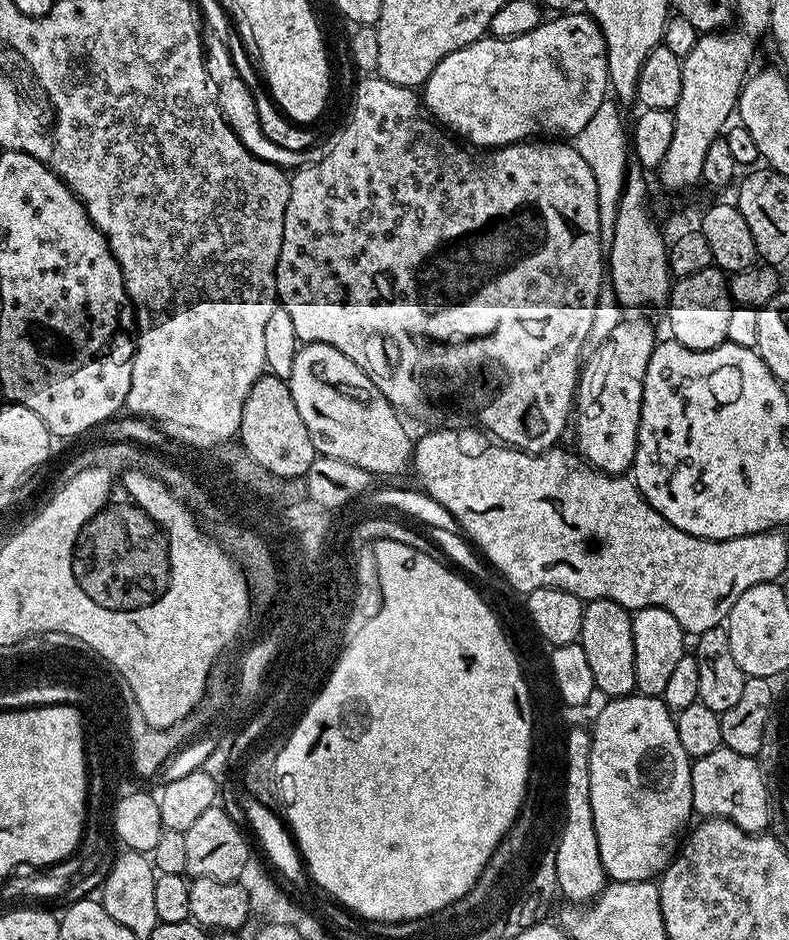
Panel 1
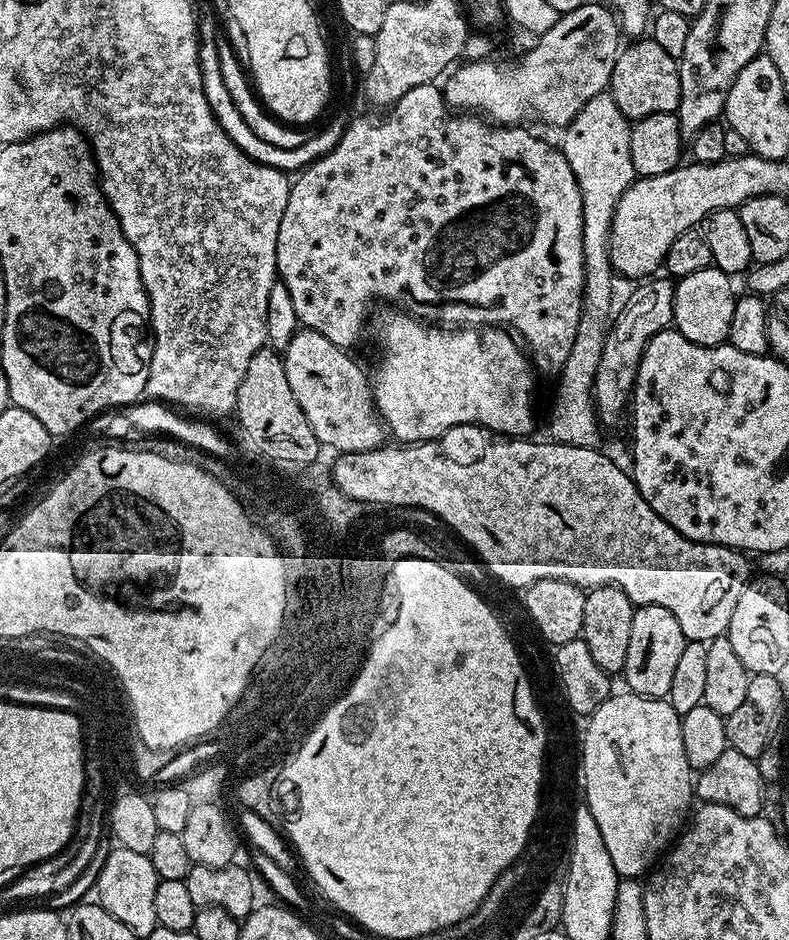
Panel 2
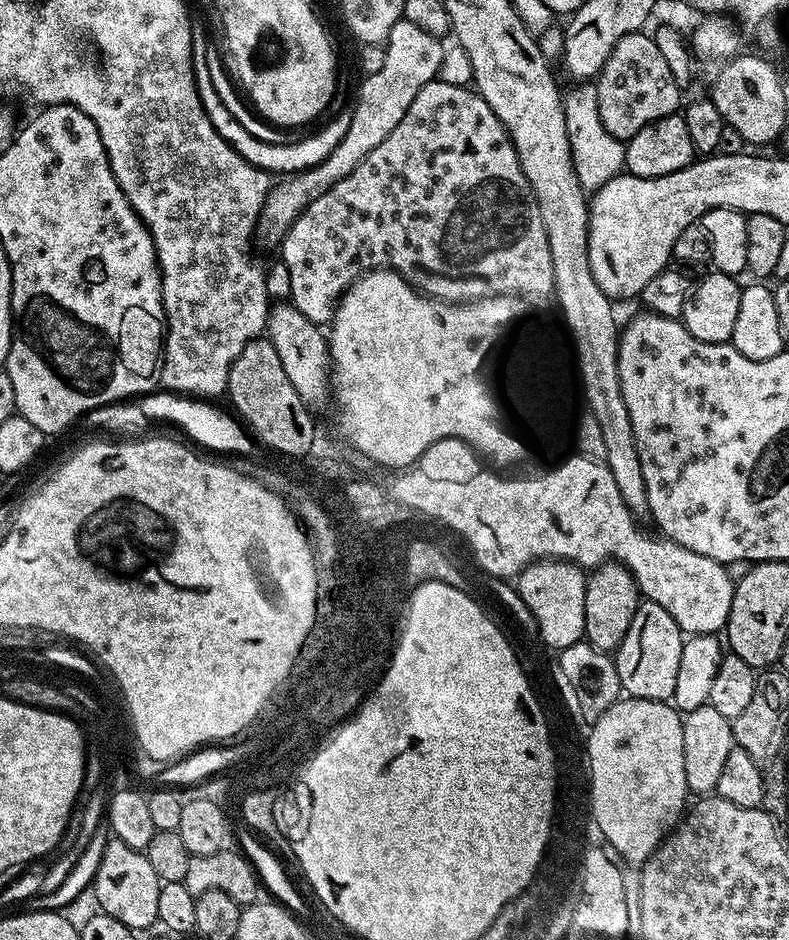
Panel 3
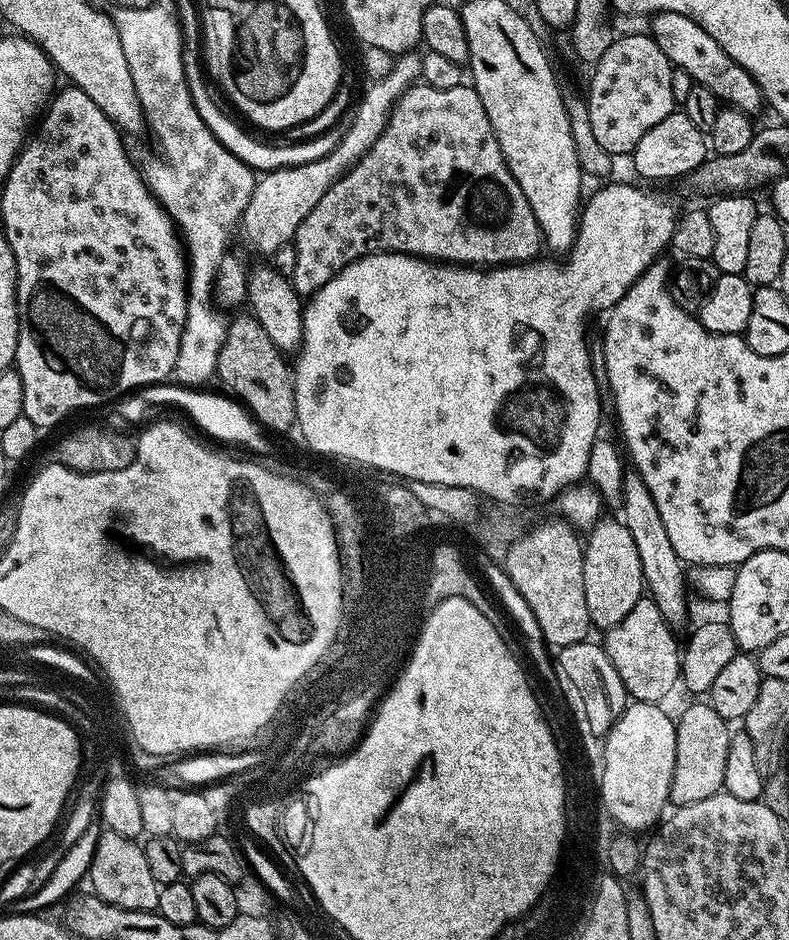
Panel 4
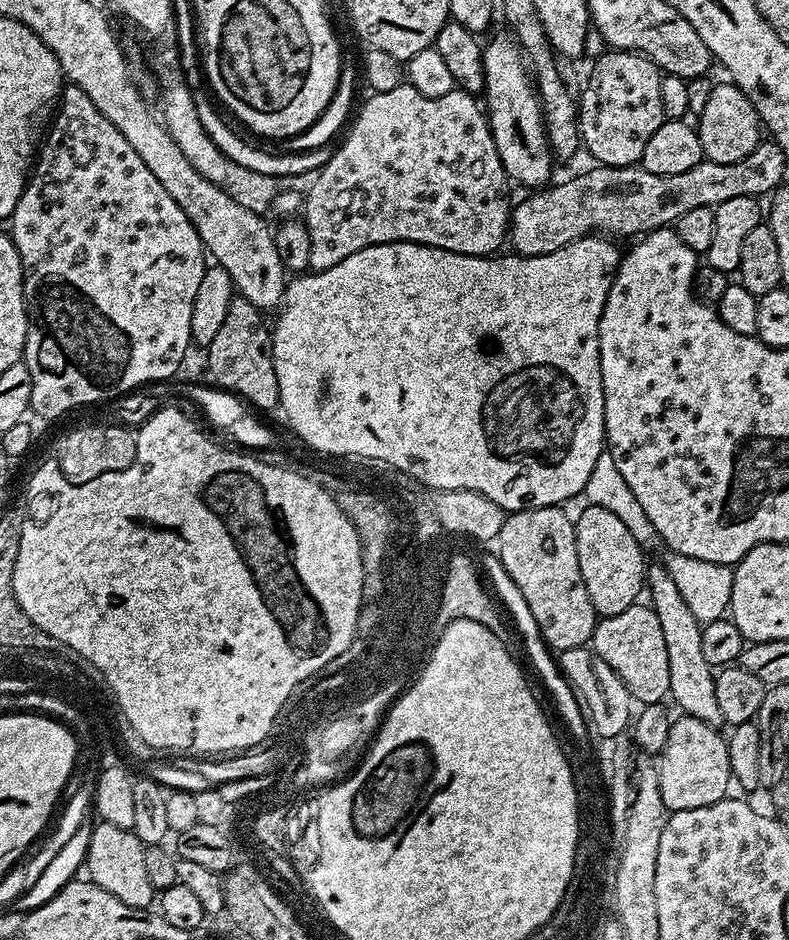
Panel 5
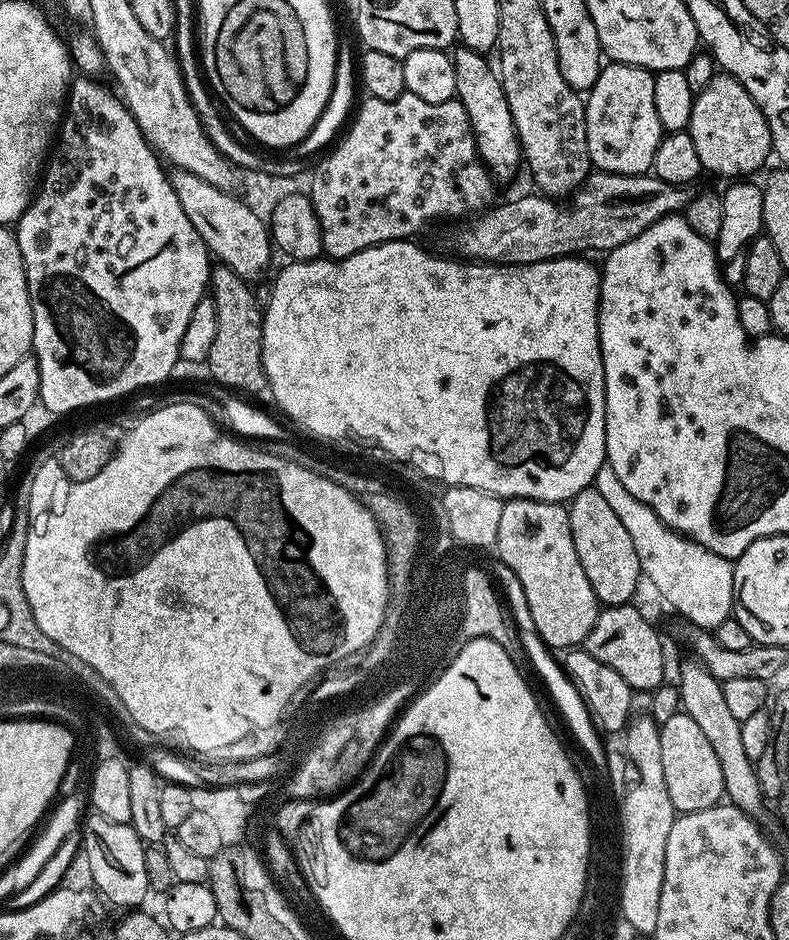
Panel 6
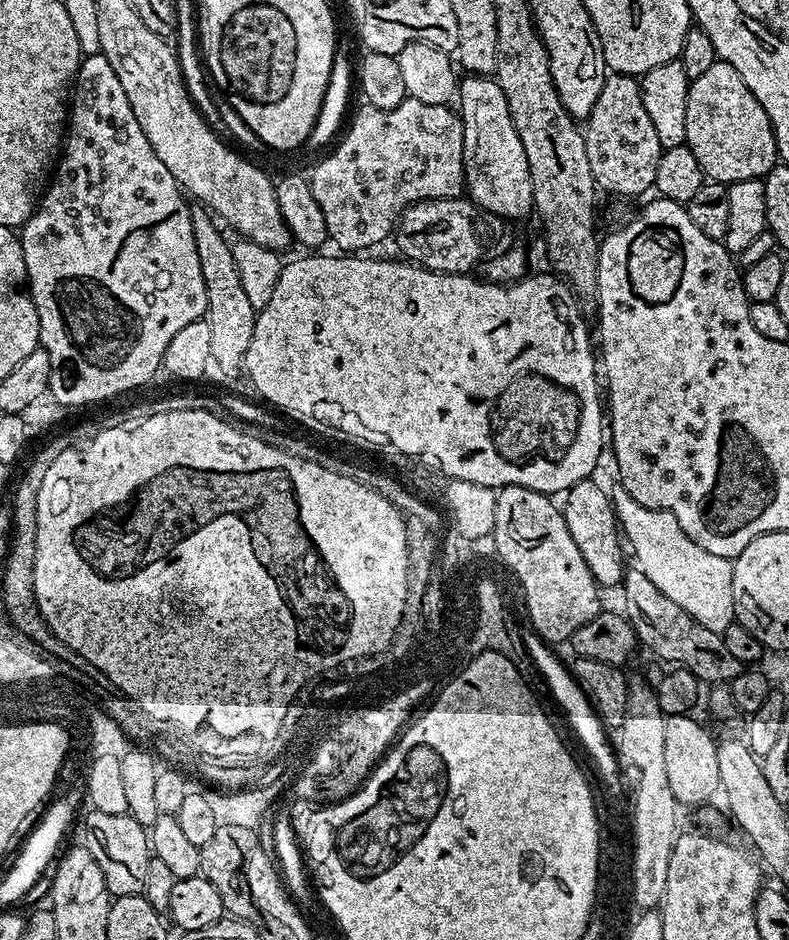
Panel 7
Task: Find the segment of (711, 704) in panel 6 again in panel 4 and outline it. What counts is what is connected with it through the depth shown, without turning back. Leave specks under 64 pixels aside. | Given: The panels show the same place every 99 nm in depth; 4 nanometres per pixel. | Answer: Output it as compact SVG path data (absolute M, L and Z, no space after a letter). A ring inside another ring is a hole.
M634 470L625 471L618 507L618 519L622 526L626 526L626 530L630 530L634 546L638 546L638 558L642 562L647 595L654 602L654 606L658 606L665 622L672 629L680 630L688 620L687 592L690 592L690 584L686 579L686 565L674 551L674 545L666 534L666 525L658 515L658 506L654 506L654 498L650 498L650 490L646 490L646 484Z

